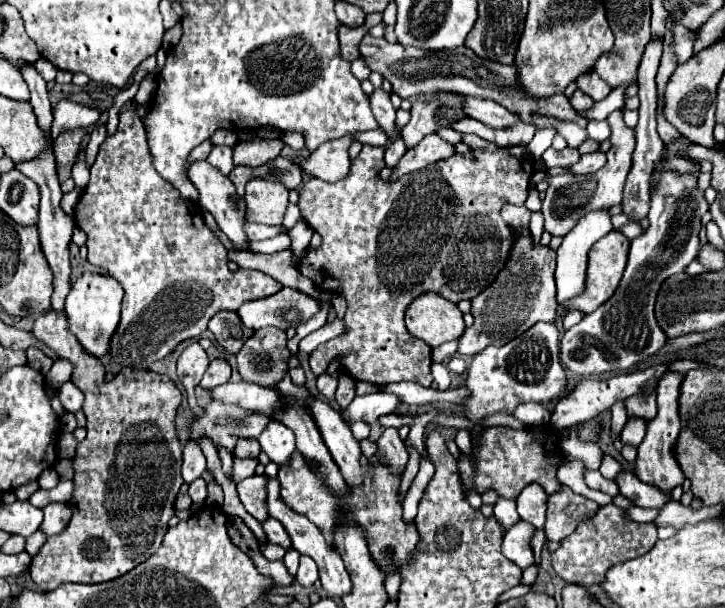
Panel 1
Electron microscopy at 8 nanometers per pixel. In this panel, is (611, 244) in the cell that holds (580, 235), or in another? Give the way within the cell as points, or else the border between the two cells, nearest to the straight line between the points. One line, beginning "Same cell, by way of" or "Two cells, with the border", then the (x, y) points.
Two cells, with the border (563, 307), (566, 303), (584, 292), (588, 268), (588, 253), (591, 246), (614, 229)

